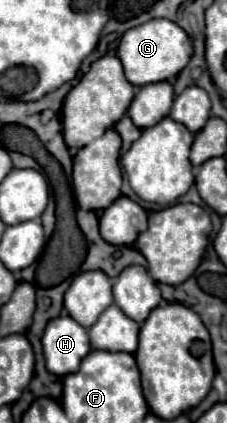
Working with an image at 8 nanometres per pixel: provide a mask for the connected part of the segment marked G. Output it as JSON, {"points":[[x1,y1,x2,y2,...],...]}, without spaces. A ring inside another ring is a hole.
{"points":[[151,19,149,23,129,29,121,37,121,43,117,47,117,57,123,63,125,77,131,85,137,85,137,87,173,79,189,63,191,55,193,55,191,39,177,23,169,19]]}

